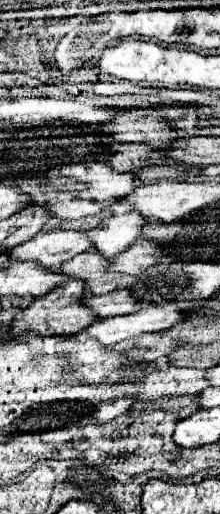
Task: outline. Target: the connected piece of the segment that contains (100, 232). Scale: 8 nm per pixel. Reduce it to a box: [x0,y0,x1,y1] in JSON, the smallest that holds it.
[88,213,146,259]

